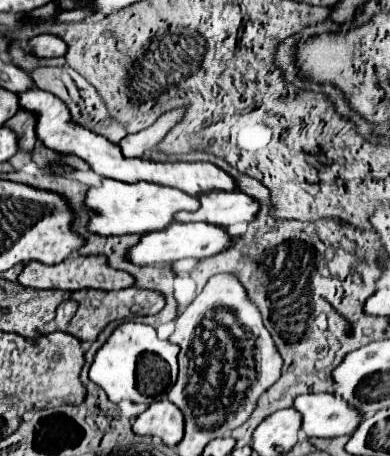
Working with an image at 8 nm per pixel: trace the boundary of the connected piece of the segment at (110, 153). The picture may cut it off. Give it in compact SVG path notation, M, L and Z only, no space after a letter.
M30 88L28 92L20 94L18 98L20 98L20 106L26 110L32 110L38 118L38 124L36 124L38 140L42 140L52 150L80 156L100 176L122 180L122 182L138 182L138 180L156 182L156 184L180 188L182 192L188 192L190 196L200 196L200 194L208 194L214 190L222 190L222 192L238 190L238 182L228 172L224 172L222 168L218 168L212 162L154 162L150 158L126 158L120 152L118 144L112 144L112 142L104 140L104 136L96 136L94 132L76 124L70 118L68 108L64 108L64 104L60 104L60 100L56 100L56 96L44 92L40 88Z

